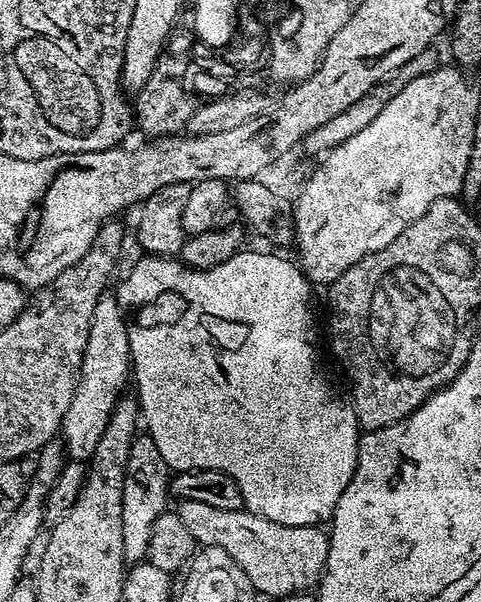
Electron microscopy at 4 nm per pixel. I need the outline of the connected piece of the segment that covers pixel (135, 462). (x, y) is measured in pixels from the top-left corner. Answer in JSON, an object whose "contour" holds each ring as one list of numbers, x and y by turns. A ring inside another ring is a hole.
{"contour":[[142,432,135,437,128,452,128,464,124,472,124,556,127,563,135,564,145,559,148,540,152,537,152,524,161,514,167,513,166,501,171,501,170,465,160,456,156,440]]}

